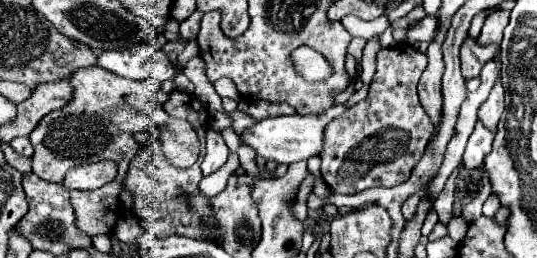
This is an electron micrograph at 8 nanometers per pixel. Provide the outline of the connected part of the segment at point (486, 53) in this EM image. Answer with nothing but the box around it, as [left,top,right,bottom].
[461,38,499,80]

